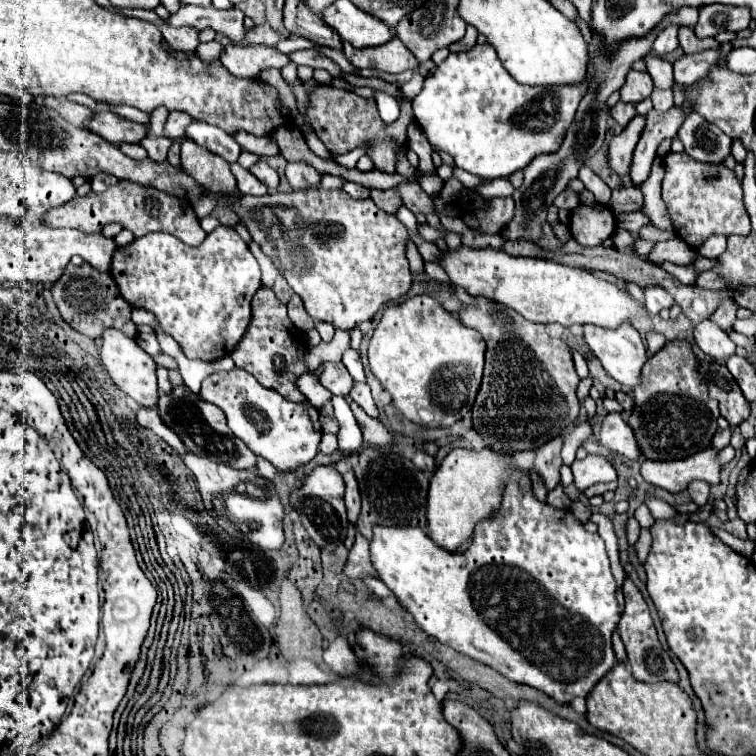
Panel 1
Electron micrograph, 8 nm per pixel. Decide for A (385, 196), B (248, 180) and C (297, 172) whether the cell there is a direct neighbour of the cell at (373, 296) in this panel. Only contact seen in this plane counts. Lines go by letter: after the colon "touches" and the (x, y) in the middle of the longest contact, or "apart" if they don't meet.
A: touches (380, 207)
B: touches (253, 195)
C: touches (305, 188)

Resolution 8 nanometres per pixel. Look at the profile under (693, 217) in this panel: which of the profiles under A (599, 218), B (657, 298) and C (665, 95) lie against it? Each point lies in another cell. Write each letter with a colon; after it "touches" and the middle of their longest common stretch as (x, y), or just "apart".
A: apart
B: apart
C: apart

